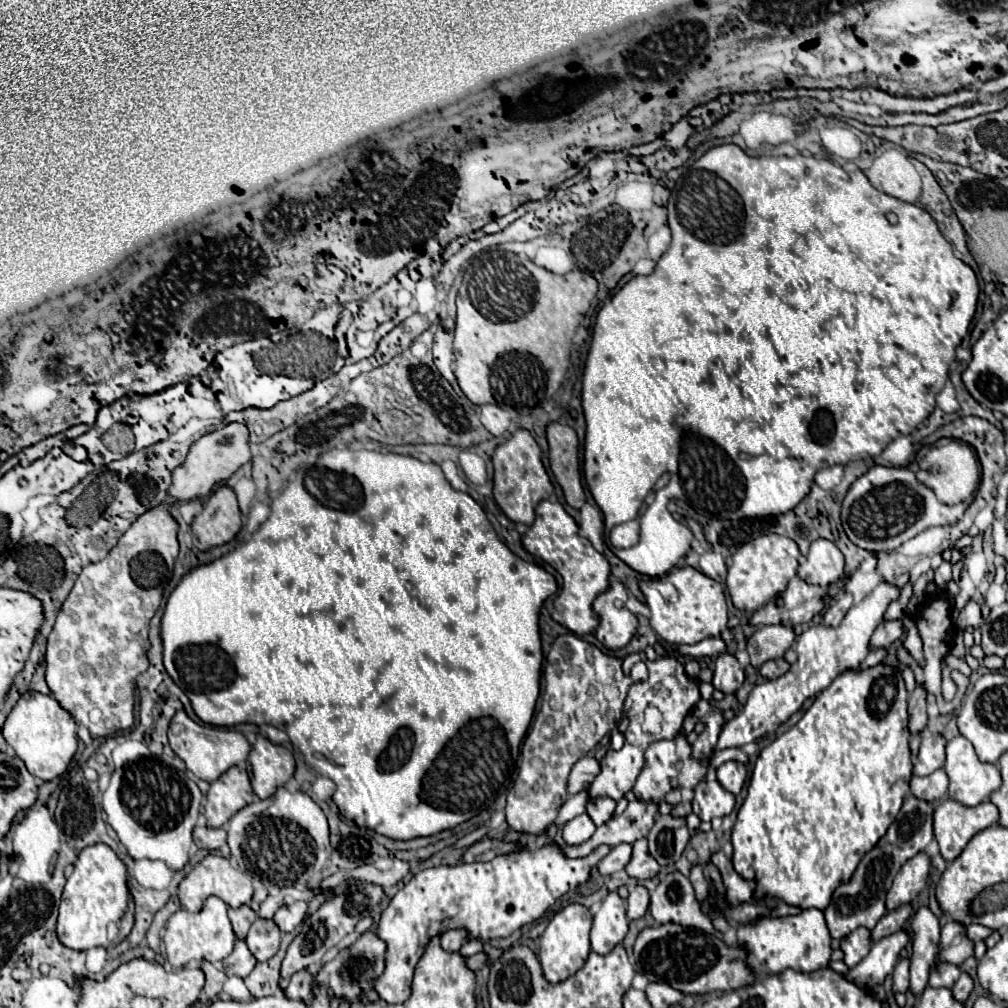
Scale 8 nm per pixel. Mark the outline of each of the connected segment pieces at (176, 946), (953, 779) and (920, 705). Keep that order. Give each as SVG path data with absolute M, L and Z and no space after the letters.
M211 896L203 910L193 914L189 910L177 910L169 922L167 922L167 932L165 932L165 958L173 968L183 968L191 960L207 960L207 962L221 962L225 960L235 944L235 934L231 928L231 922L227 918L227 906L223 900Z
M957 736L947 742L945 772L949 776L949 798L963 806L977 806L1001 786L999 768L975 756L971 742Z
M917 686L915 692L909 698L909 732L911 736L919 734L927 726L927 706L925 706L925 690L923 686Z

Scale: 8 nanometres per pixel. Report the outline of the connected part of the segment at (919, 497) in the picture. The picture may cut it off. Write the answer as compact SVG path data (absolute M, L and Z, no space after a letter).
M873 466L867 474L851 484L841 504L841 520L845 534L853 544L869 552L893 552L903 542L931 526L949 526L961 520L963 512L969 506L969 500L959 506L947 506L939 502L933 490L917 480L915 472L917 466Z

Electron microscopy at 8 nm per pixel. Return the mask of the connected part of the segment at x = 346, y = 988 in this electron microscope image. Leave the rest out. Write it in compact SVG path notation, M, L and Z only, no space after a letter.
M369 930L363 932L351 946L339 950L333 960L325 962L319 968L319 972L315 974L315 982L313 982L313 994L317 994L321 988L327 988L329 996L351 1002L359 998L361 992L373 990L373 982L385 970L385 952L387 952L387 944L375 932L369 932Z

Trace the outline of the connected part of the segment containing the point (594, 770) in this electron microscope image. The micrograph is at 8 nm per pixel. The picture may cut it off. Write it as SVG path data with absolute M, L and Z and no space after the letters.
M583 756L571 770L571 776L569 776L569 792L571 794L577 794L581 790L585 790L593 780L595 776L599 774L601 766L599 762L593 758L593 756Z

